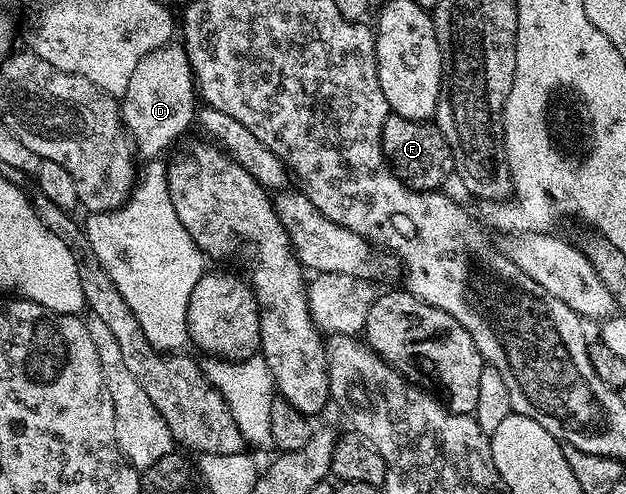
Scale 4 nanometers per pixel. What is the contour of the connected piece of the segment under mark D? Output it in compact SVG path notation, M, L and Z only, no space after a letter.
M168 44L149 52L149 56L145 56L145 60L133 68L133 76L129 76L129 84L121 96L123 127L131 135L138 157L155 160L160 157L162 150L170 151L176 145L174 142L186 132L187 122L196 121L195 102L195 74L182 45Z

